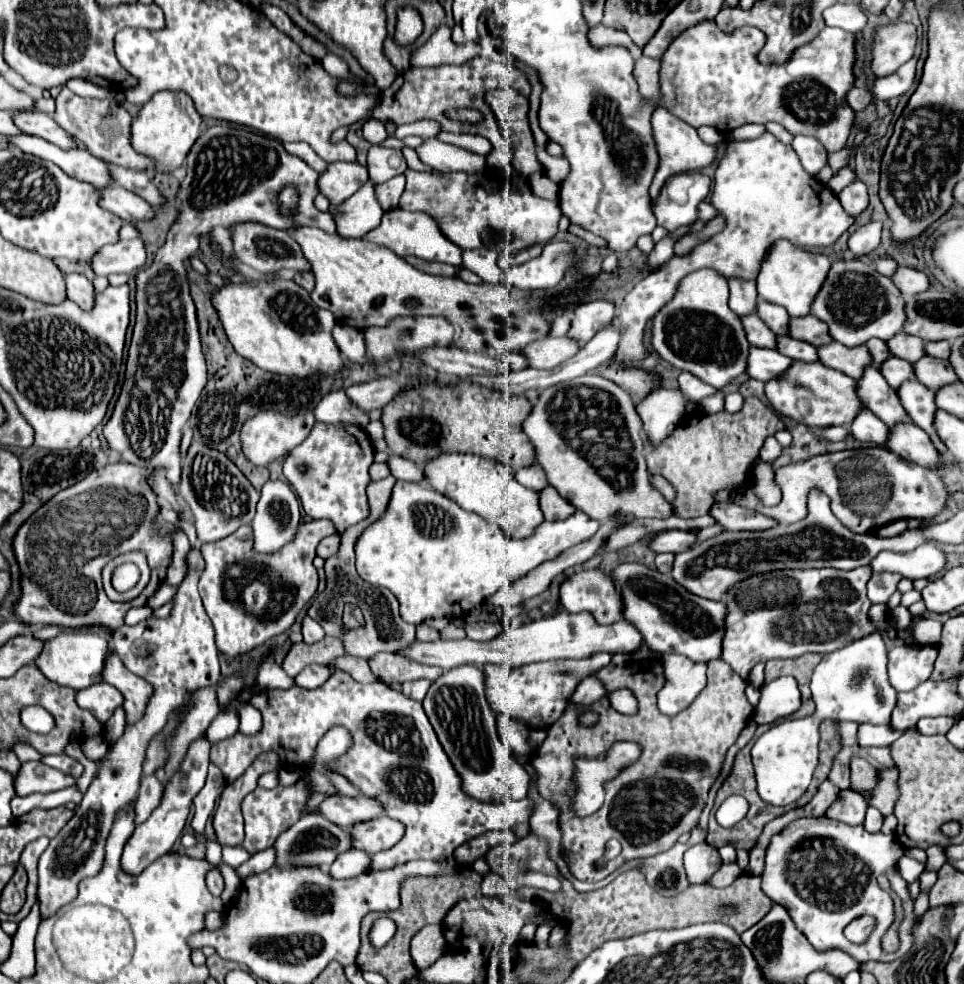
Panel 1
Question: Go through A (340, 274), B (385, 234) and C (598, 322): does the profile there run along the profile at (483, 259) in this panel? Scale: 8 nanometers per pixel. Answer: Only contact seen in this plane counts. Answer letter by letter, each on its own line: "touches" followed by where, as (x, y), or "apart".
A: touches (494, 281)
B: touches (461, 258)
C: apart

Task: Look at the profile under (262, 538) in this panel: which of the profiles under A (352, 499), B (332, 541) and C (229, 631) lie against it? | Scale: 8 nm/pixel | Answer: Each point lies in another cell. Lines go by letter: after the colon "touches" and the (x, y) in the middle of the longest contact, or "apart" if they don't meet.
A: touches (294, 492)
B: apart
C: touches (270, 552)

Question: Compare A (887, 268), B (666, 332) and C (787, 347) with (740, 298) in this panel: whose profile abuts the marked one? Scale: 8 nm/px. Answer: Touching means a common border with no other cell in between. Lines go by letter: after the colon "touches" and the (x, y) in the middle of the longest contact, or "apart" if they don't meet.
A: apart
B: touches (728, 300)
C: apart

